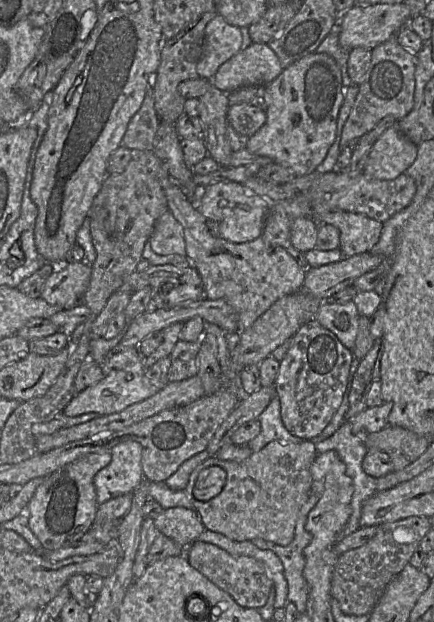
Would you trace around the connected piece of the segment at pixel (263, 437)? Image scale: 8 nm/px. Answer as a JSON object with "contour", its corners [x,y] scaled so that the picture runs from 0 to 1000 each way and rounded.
{"contour":[[[636,637],[627,640],[592,675],[599,680],[599,696],[569,714],[583,727],[594,727],[627,709],[666,712],[696,709],[666,696],[654,685],[645,664],[645,643]]]}

